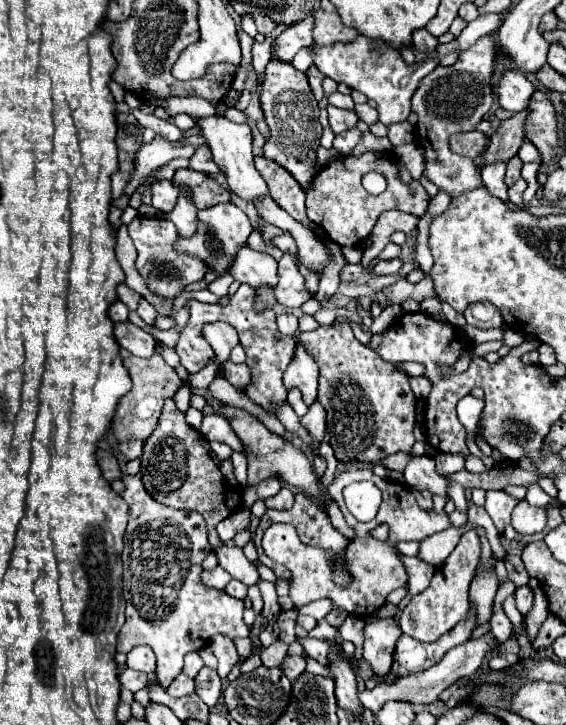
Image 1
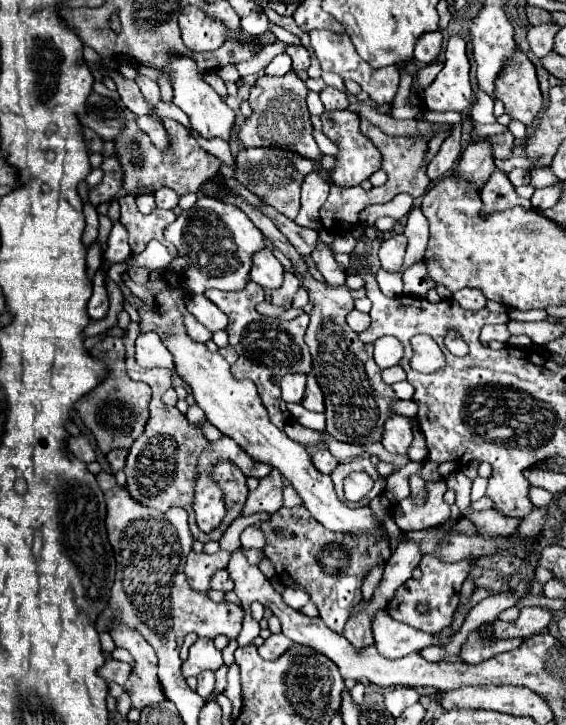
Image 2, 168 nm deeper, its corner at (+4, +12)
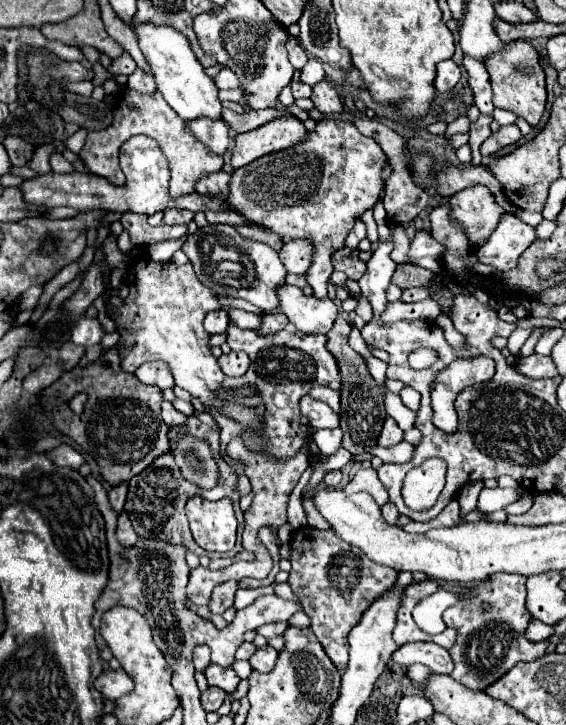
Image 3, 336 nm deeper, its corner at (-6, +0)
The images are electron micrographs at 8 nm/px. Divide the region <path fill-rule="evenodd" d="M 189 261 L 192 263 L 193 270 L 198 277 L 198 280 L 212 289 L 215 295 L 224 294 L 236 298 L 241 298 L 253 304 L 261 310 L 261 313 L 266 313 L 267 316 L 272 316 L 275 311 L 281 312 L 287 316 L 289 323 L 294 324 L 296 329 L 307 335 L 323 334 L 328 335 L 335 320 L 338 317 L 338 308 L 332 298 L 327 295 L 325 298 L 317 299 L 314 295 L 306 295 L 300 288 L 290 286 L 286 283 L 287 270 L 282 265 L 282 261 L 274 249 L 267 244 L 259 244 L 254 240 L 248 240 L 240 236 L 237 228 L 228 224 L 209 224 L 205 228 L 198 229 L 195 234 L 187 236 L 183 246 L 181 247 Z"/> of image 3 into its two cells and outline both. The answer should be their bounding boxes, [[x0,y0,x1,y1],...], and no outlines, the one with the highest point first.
[[181,224,287,316],[278,286,338,335]]

